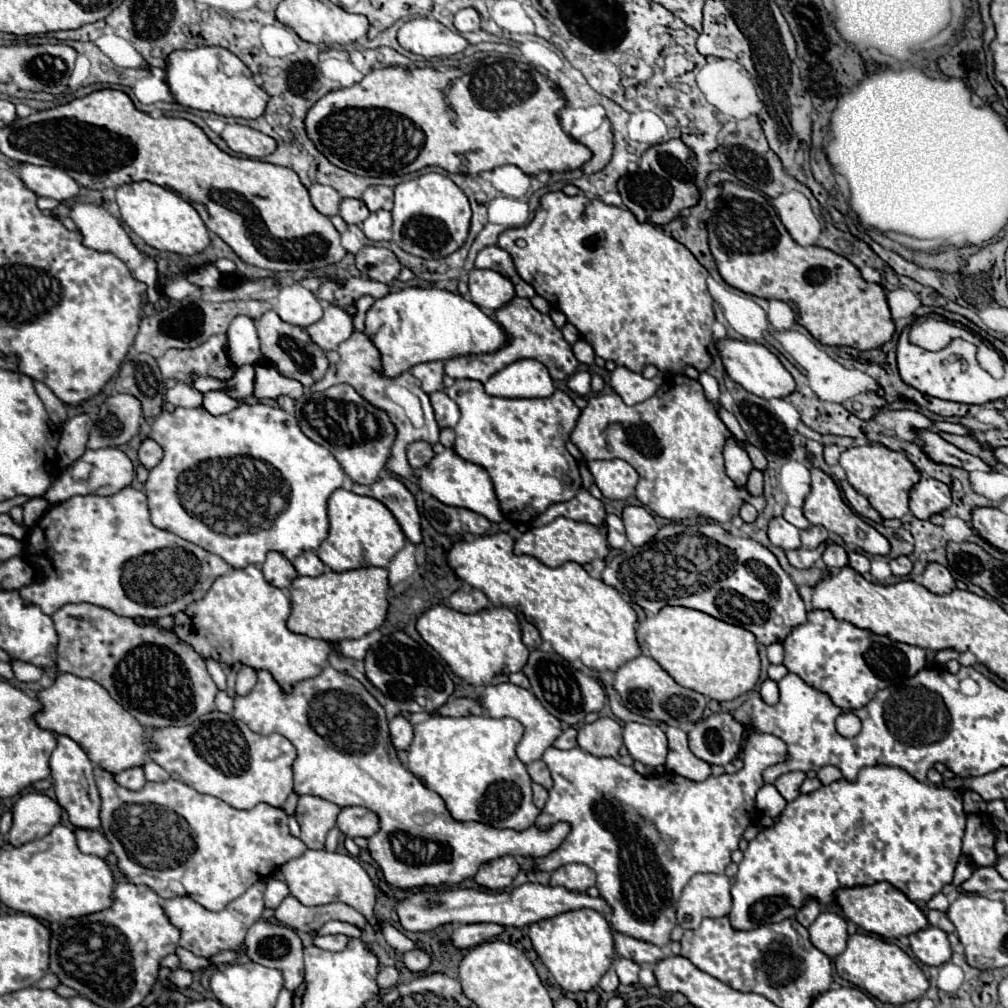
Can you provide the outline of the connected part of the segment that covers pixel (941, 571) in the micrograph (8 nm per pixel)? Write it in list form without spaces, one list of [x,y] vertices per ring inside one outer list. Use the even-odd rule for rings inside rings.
[[[928,564],[922,574],[922,586],[934,594],[948,594],[956,588],[956,582],[942,564]]]

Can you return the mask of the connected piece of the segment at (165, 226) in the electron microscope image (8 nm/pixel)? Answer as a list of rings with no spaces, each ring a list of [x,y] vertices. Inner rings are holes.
[[[130,182],[116,188],[116,204],[120,210],[120,220],[140,236],[148,246],[160,252],[176,252],[182,256],[192,256],[210,244],[208,228],[194,210],[192,204],[176,196],[174,192],[152,184],[152,182]]]

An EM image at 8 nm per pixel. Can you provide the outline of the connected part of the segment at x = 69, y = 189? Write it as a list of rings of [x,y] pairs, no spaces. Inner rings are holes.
[[[20,164],[14,170],[20,174],[22,182],[38,196],[48,196],[58,202],[68,202],[68,200],[76,198],[80,192],[78,182],[72,180],[62,168]]]

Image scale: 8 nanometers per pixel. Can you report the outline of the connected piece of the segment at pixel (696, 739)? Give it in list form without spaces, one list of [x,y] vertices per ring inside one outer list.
[[[718,712],[694,724],[688,732],[688,744],[700,760],[724,766],[738,756],[742,730],[742,724],[738,724],[728,712]]]

